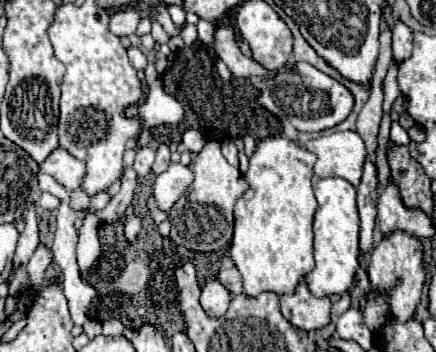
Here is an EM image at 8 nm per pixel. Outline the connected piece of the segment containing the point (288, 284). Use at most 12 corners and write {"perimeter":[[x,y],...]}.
{"perimeter":[[257,143],[229,249],[249,297],[315,267],[313,153]]}

